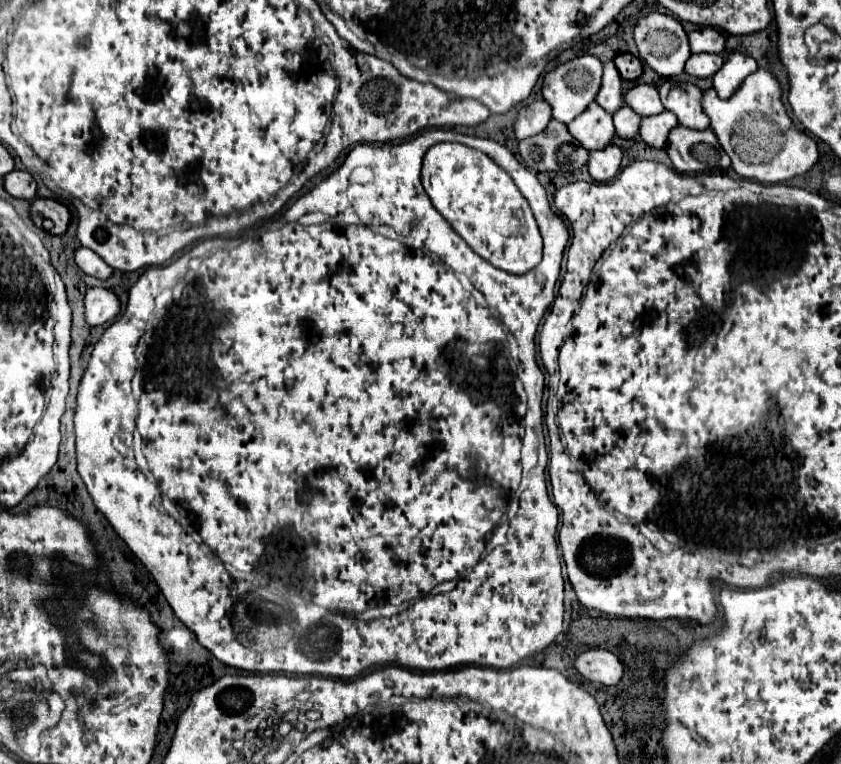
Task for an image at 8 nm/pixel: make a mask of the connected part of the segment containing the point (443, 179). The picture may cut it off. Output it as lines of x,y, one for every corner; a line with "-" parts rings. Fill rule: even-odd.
460,143
432,147
422,165
422,183
440,215
452,229
494,267
520,275
542,259
542,237
528,201
488,155

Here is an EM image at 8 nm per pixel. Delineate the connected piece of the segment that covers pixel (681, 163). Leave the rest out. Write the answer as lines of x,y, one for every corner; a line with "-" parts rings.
682,125
674,127
668,135
666,153
674,171
680,173
718,173
730,167
730,157
724,155
710,129
694,131

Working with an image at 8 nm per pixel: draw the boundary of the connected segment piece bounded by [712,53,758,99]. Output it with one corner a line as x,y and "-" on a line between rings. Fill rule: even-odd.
730,53
720,67
720,71
712,77
714,89
718,91
720,99
728,99
740,85
742,81
758,69
756,61
744,53

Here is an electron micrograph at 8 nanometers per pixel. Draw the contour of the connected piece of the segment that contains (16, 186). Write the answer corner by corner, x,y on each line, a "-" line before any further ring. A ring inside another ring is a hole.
10,171
4,177
4,189
8,195
16,199
34,199
36,197
36,181
28,171

